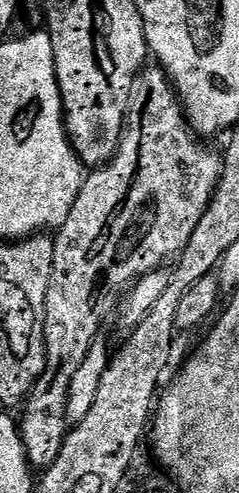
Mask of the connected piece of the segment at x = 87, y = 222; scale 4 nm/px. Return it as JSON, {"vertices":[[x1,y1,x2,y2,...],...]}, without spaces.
{"vertices":[[155,64,148,65,146,68,140,70,139,76,135,80,134,91,130,95,127,103,125,125,121,130,117,152,112,156,106,166,92,169,84,177,81,192,73,204,73,208,69,212,65,224,58,227,57,233,54,235,53,272,49,280,49,292,45,296,45,320,43,321,47,367,41,372,37,384,31,390,31,395,27,397,26,403,21,410,21,413,23,413,23,422,21,418,17,426,18,433,21,435,22,453,36,471,42,472,48,470,53,464,53,460,57,460,57,456,61,456,61,448,65,444,69,429,69,423,67,421,67,401,69,400,71,381,73,380,73,375,77,372,77,368,81,368,81,364,85,364,85,356,89,356,89,348,93,344,93,340,100,337,101,330,99,330,99,321,102,320,103,313,107,310,107,297,110,294,117,293,119,289,122,291,124,288,134,286,138,278,142,278,148,274,154,274,156,270,160,269,164,264,167,264,167,261,170,263,172,260,178,259,185,246,189,244,189,238,193,236,193,231,197,229,197,224,201,224,201,216,205,216,205,208,209,208,211,198,215,195,215,185,219,182,219,177,223,171,223,160,220,151,218,149,216,151,210,150,203,142,206,141,192,129,190,122,187,121,187,115,183,112,183,103,180,102,179,95,175,92,175,87,171,85,171,80,168,78,166,70]]}

